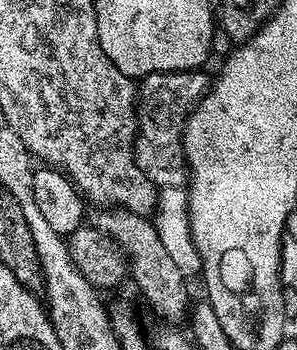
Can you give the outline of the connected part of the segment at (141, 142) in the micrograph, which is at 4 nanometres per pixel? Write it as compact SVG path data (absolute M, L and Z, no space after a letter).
M206 70L170 71L143 76L137 87L137 130L135 132L135 160L154 187L183 187L188 182L187 158L183 152L183 127L195 104L207 94L209 75Z

